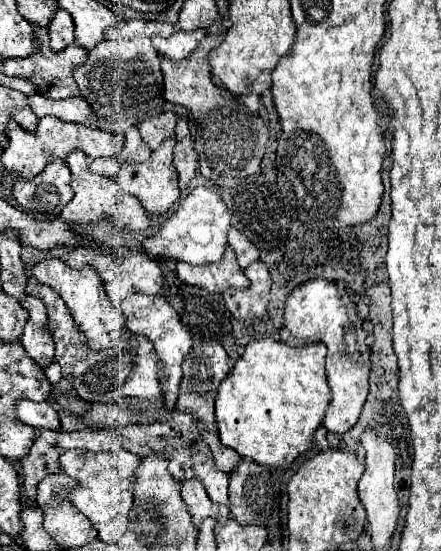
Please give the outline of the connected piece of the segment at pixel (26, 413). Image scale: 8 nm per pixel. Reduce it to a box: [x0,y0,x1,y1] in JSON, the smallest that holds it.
[17,401,61,431]

